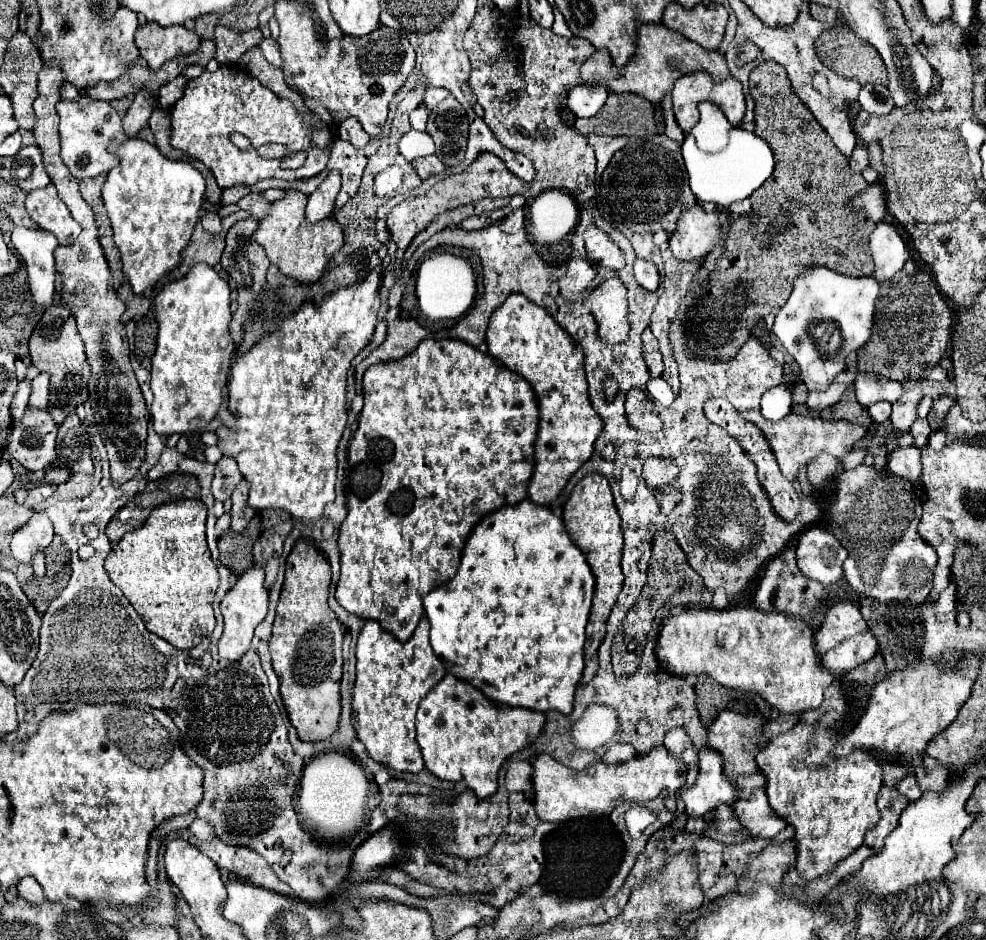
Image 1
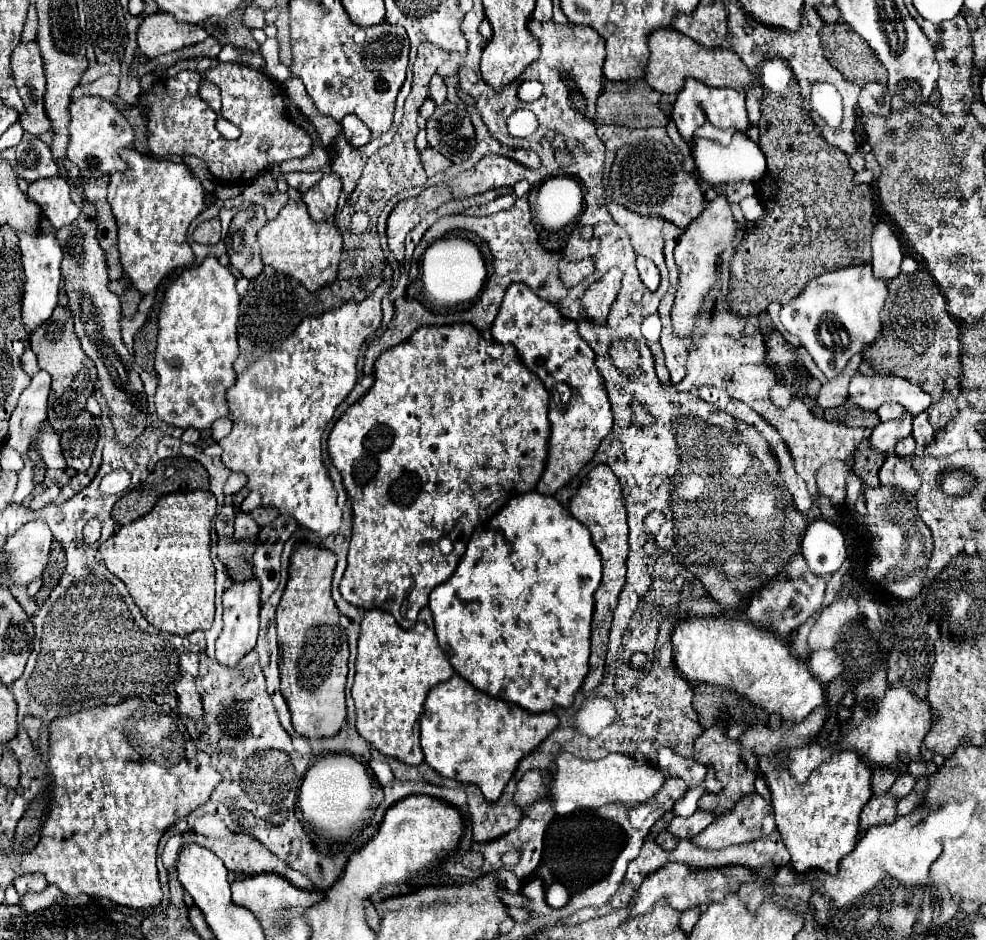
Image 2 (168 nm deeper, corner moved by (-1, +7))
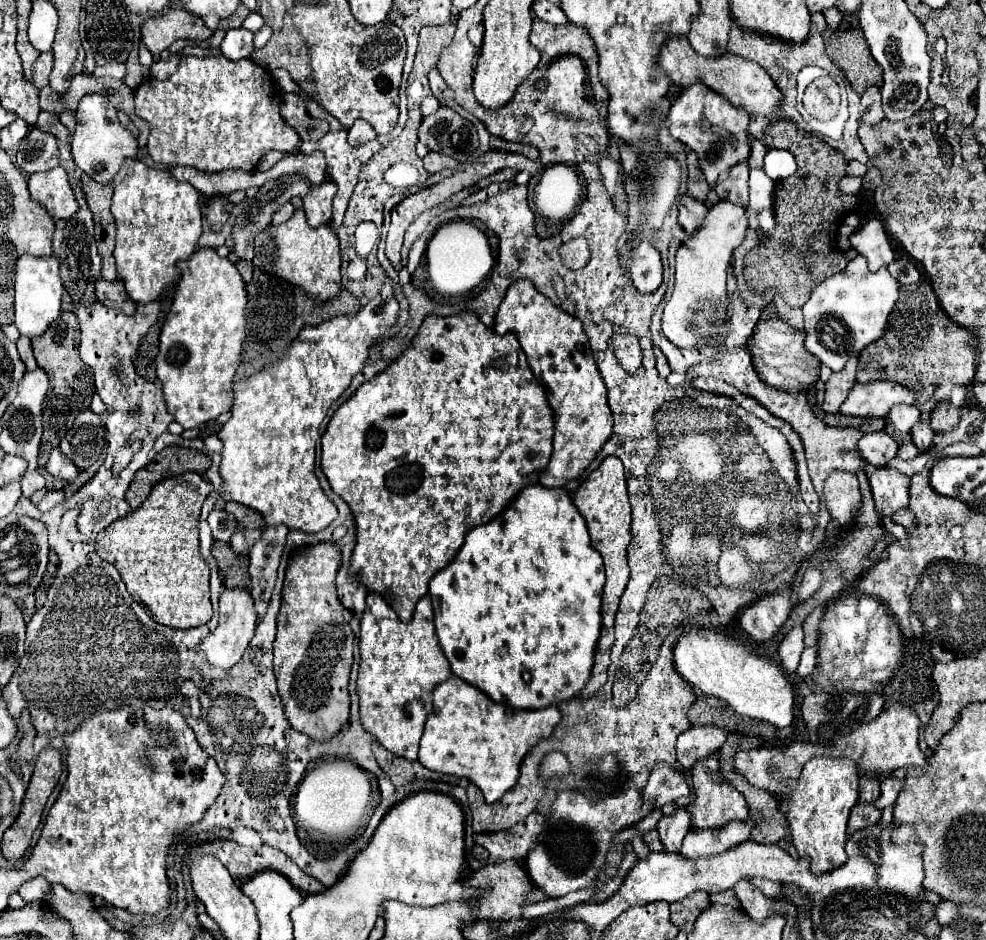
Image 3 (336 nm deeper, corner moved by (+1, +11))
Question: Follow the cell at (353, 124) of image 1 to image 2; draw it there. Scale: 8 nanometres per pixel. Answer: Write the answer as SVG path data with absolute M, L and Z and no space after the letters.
M347 115L343 121L341 121L341 125L343 125L343 137L351 143L351 145L355 145L355 147L361 147L361 145L367 145L369 141L371 141L371 131L369 131L369 127L365 125L365 123L361 123L355 115Z

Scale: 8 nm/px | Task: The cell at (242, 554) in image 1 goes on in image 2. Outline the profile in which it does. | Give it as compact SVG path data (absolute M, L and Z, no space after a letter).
M221 537L217 543L217 557L227 567L229 577L233 581L247 581L253 579L253 541L239 541Z

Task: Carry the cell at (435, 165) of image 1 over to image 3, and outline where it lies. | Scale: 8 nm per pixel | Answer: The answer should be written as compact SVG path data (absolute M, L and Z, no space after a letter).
M429 151L425 157L423 157L423 163L425 163L425 169L429 173L437 173L441 169L449 169L449 167L457 167L457 161L453 157L447 157L447 155L441 155L441 153L433 153Z

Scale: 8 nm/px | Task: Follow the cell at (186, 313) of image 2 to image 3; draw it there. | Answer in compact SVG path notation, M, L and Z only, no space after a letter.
M199 249L187 261L179 261L181 281L177 285L171 309L165 317L159 335L159 353L155 359L157 377L163 383L163 395L167 411L183 429L195 429L211 419L217 419L221 413L231 411L233 407L233 375L241 359L241 349L245 341L245 303L247 291L245 283L229 259L221 259L215 249Z

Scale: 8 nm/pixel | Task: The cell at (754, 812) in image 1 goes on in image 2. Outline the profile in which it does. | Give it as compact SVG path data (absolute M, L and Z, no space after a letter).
M753 793L753 795L747 795L741 801L737 801L737 805L729 813L725 813L721 819L717 819L713 825L709 825L709 829L703 829L691 841L695 845L703 845L703 849L723 849L723 847L749 843L749 841L767 837L773 831L775 831L775 821L773 821L773 807L771 807L771 803L767 799L763 799L761 795Z

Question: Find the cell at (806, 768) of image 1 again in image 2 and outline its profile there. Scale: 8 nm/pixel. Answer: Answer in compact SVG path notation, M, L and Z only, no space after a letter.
M777 751L775 757L767 755L759 759L759 773L767 781L773 795L773 811L777 829L785 847L791 853L791 865L797 873L805 873L813 867L827 873L837 873L843 855L853 851L859 835L859 813L871 799L871 769L857 757L855 751L834 753L827 763L821 763L805 783L797 783L789 771L785 771L785 751Z

